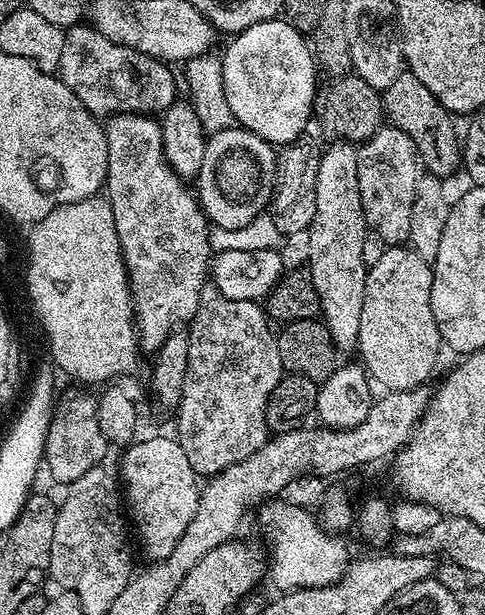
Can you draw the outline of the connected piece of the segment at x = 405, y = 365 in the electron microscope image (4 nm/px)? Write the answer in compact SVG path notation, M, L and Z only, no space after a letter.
M387 247L384 248L384 250L384 253L381 254L375 262L373 262L373 260L370 262L367 271L367 278L365 279L364 307L361 308L360 335L357 353L360 353L360 355L363 356L363 359L361 359L361 365L369 374L370 380L374 382L376 386L377 384L384 385L382 388L387 391L418 389L424 384L424 382L426 382L423 380L434 371L435 360L439 357L439 349L441 350L439 328L433 319L433 307L431 306L431 265L411 247Z

